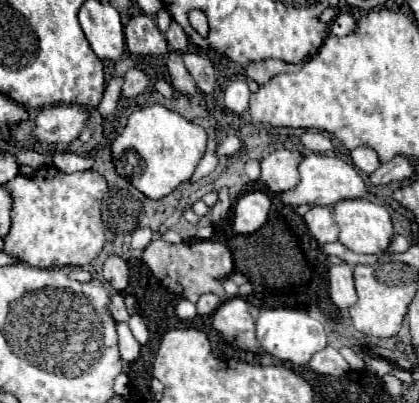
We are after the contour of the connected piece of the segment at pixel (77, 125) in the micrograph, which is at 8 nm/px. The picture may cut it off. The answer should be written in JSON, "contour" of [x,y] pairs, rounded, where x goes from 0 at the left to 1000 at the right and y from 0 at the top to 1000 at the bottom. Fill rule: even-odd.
{"contour":[[[117,263],[93,273],[84,293],[84,347],[93,352],[146,352],[165,357],[189,342],[193,323],[203,318],[212,298],[212,273],[208,268],[184,268],[184,263]]]}

